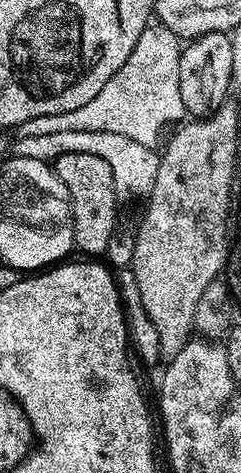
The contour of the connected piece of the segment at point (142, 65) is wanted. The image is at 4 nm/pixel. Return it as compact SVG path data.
M159 23L149 24L142 35L138 35L138 43L134 43L130 59L122 63L110 83L106 83L106 87L102 87L90 103L74 111L30 119L18 126L19 136L47 135L56 131L106 131L151 147L159 146L165 136L164 128L172 124L175 126L186 117L178 83L181 52L182 41L174 31Z

